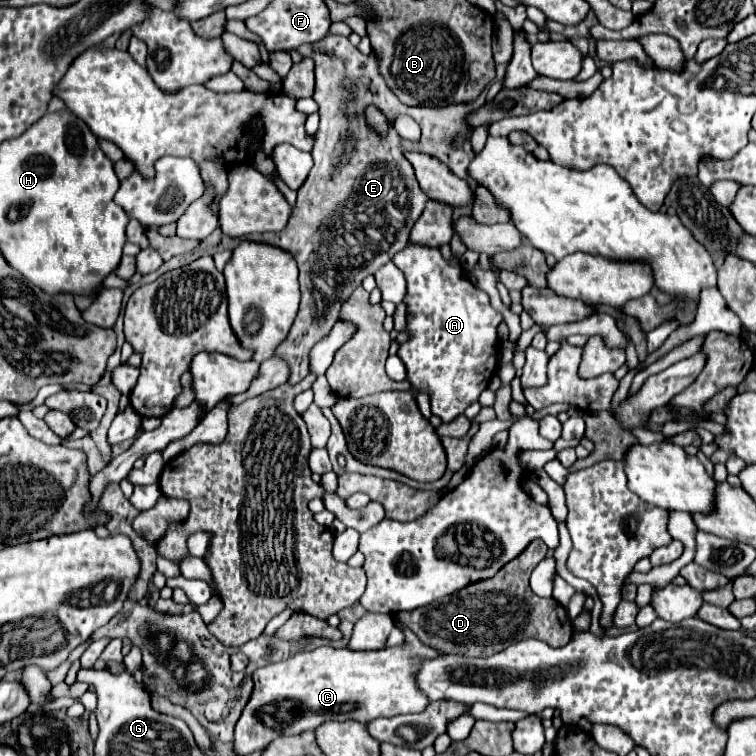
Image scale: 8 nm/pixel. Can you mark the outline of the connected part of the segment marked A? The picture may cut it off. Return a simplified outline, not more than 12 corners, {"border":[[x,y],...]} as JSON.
{"border":[[406,245],[398,357],[448,423],[498,369],[488,295]]}

